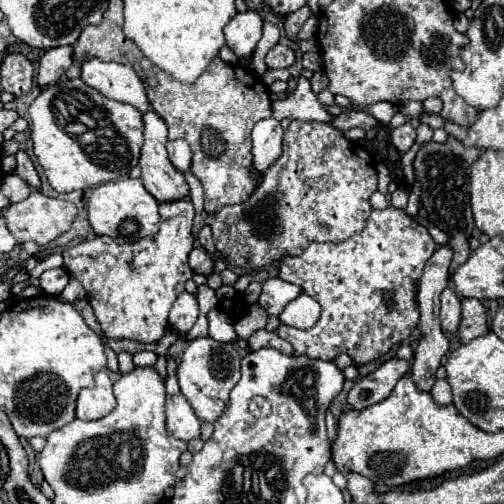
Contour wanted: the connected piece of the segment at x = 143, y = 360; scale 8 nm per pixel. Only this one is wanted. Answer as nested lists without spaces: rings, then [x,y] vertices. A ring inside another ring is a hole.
[[[142,350],[138,354],[134,354],[134,364],[136,366],[154,366],[158,360],[158,356],[154,352],[148,352],[148,350]]]

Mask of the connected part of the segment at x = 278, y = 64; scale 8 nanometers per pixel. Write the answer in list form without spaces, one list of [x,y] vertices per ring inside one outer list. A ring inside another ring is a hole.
[[[278,44],[276,48],[272,48],[268,54],[266,54],[266,66],[272,70],[276,68],[290,68],[294,64],[294,52],[288,48],[288,46],[282,46]]]

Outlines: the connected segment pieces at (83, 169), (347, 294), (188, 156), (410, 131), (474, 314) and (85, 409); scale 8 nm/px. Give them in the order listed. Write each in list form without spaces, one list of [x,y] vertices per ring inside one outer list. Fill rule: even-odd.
[[[62,78],[46,86],[30,104],[28,114],[34,154],[56,192],[94,188],[110,180],[126,178],[138,164],[144,144],[142,112],[130,104],[106,98],[80,78]]]
[[[388,206],[386,210],[374,210],[366,228],[344,242],[312,242],[304,254],[286,256],[280,262],[280,278],[300,284],[308,296],[318,300],[322,316],[310,330],[282,324],[278,336],[294,346],[296,356],[306,354],[310,358],[334,360],[338,354],[346,352],[354,358],[356,366],[380,358],[392,344],[406,340],[418,326],[420,314],[414,302],[416,284],[436,246],[426,226],[404,216],[402,210]],[[384,288],[396,292],[396,308],[392,308],[392,312],[388,312],[384,300],[380,300]]]
[[[172,140],[168,142],[168,154],[170,154],[170,162],[180,170],[180,172],[188,172],[190,170],[190,160],[192,160],[192,152],[186,140]]]
[[[406,122],[404,126],[398,126],[392,130],[392,144],[400,150],[406,152],[416,140],[416,130],[410,126],[410,122]]]
[[[464,298],[462,300],[462,322],[458,328],[460,340],[466,344],[484,334],[488,334],[488,326],[486,326],[486,310],[482,302],[476,298]]]
[[[106,370],[96,374],[96,386],[84,388],[78,396],[76,418],[98,420],[116,408],[116,398],[112,394],[112,380]]]

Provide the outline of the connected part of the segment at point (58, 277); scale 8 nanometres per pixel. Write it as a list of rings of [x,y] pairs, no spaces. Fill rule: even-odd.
[[[56,268],[56,270],[46,270],[42,276],[40,276],[40,286],[46,294],[50,296],[58,296],[62,292],[62,288],[68,284],[70,276],[66,274],[64,268]]]

